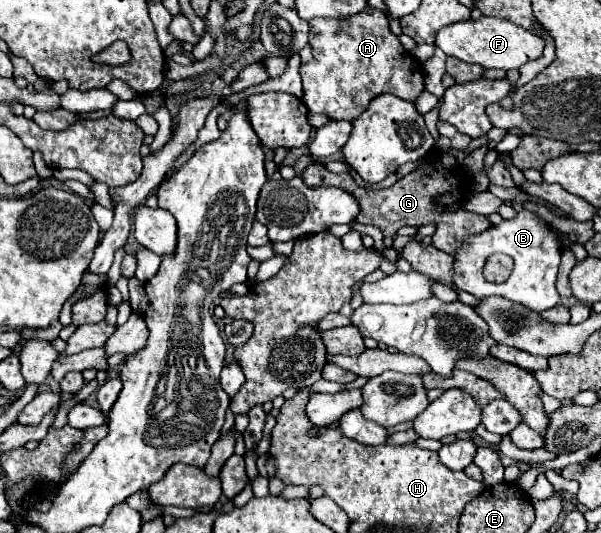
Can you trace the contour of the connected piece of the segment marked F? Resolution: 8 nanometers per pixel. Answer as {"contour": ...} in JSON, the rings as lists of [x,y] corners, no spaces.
{"contour":[[[483,16],[479,20],[455,22],[451,26],[445,26],[437,32],[435,44],[447,56],[455,56],[461,62],[479,64],[483,68],[503,68],[503,70],[515,70],[515,68],[521,68],[525,62],[537,60],[545,48],[543,38],[531,34],[529,30],[525,30],[509,20],[491,18],[491,16]]]}

